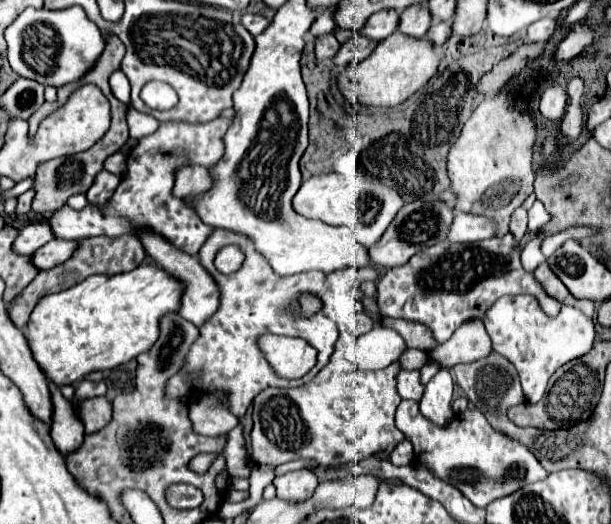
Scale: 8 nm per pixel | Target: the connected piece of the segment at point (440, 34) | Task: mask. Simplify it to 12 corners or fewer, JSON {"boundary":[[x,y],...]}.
{"boundary":[[433,22],[427,38],[435,48],[451,36],[451,26]]}

